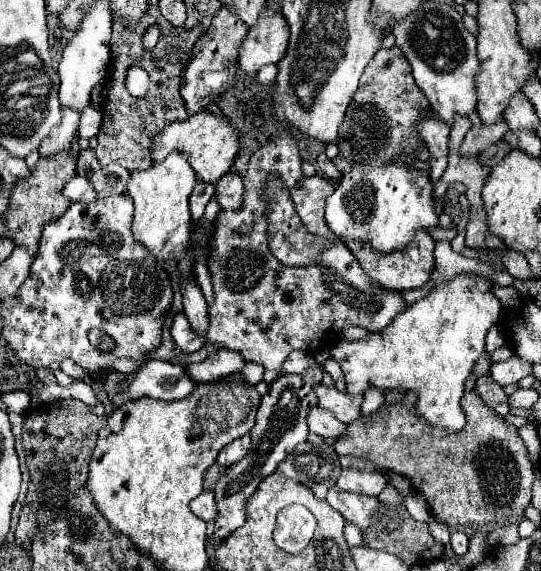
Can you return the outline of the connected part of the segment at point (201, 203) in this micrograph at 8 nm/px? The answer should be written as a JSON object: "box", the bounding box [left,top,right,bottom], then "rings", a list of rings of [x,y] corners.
{"box":[190,181,214,223],"rings":[[[202,181],[196,183],[196,187],[190,195],[190,211],[192,211],[194,223],[198,223],[198,219],[202,219],[204,209],[206,209],[212,195],[214,195],[214,185],[212,183],[202,183]]]}

